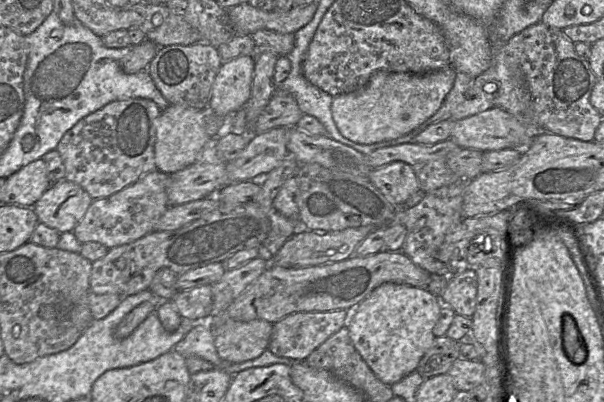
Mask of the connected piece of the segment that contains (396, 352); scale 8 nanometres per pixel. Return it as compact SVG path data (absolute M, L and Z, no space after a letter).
M388 282L374 289L353 309L345 325L368 367L391 386L416 371L421 358L433 345L433 328L442 306L440 298L427 288Z

